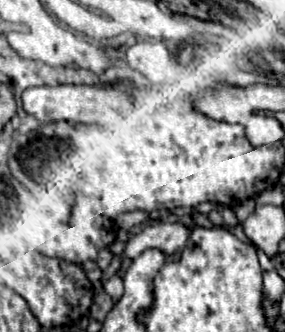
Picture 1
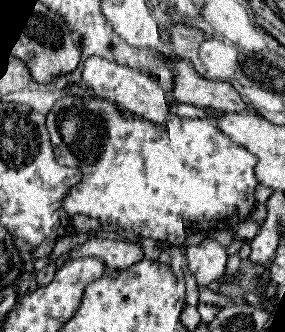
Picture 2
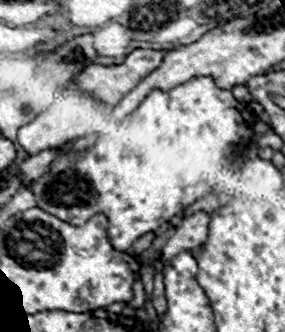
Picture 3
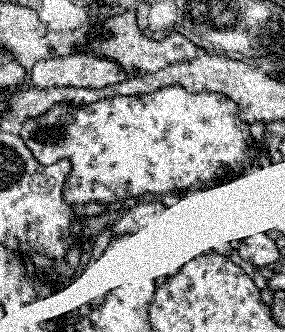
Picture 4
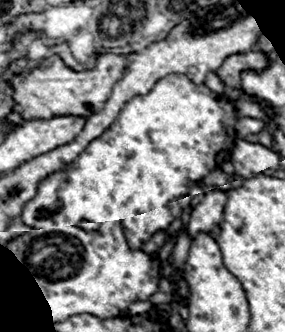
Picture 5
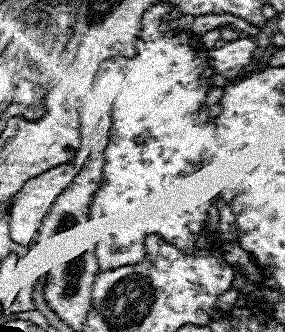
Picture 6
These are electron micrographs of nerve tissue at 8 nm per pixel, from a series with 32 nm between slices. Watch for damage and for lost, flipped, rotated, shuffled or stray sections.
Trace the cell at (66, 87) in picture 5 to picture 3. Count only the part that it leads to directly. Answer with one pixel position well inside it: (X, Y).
(113, 84)

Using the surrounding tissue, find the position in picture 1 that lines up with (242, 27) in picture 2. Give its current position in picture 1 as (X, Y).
(161, 21)

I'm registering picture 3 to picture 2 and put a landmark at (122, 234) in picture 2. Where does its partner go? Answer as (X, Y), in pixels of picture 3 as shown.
(177, 220)

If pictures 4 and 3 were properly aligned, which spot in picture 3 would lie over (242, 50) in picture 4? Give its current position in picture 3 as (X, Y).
(194, 30)

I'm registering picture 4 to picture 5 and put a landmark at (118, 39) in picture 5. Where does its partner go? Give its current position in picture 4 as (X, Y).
(196, 26)

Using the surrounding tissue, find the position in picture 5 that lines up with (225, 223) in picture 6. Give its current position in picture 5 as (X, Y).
(179, 244)

